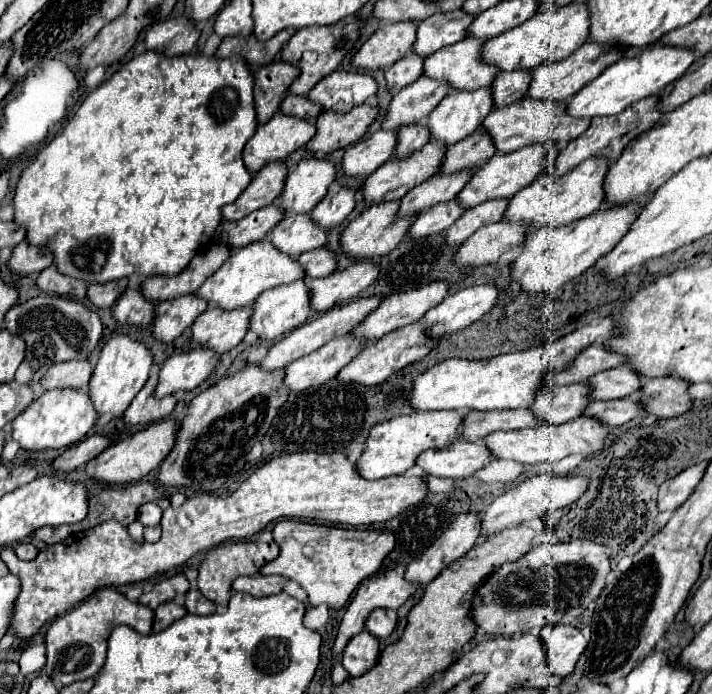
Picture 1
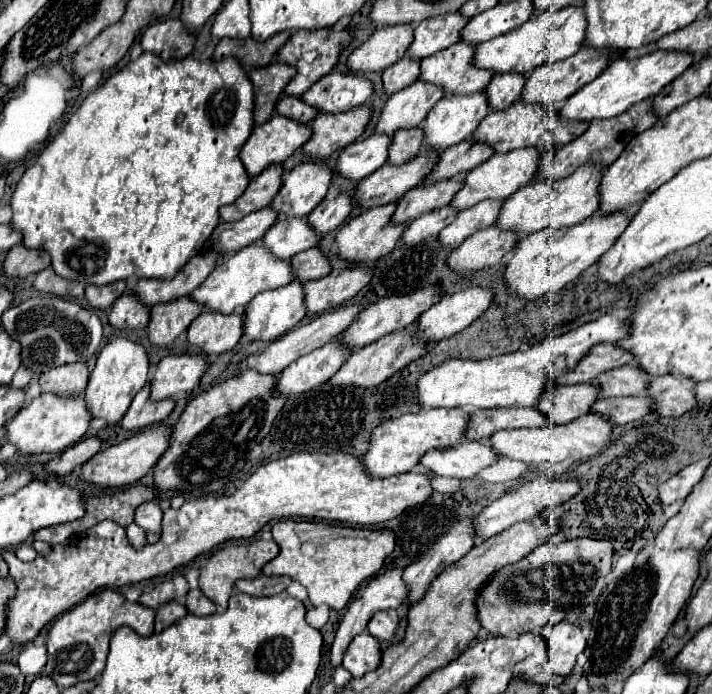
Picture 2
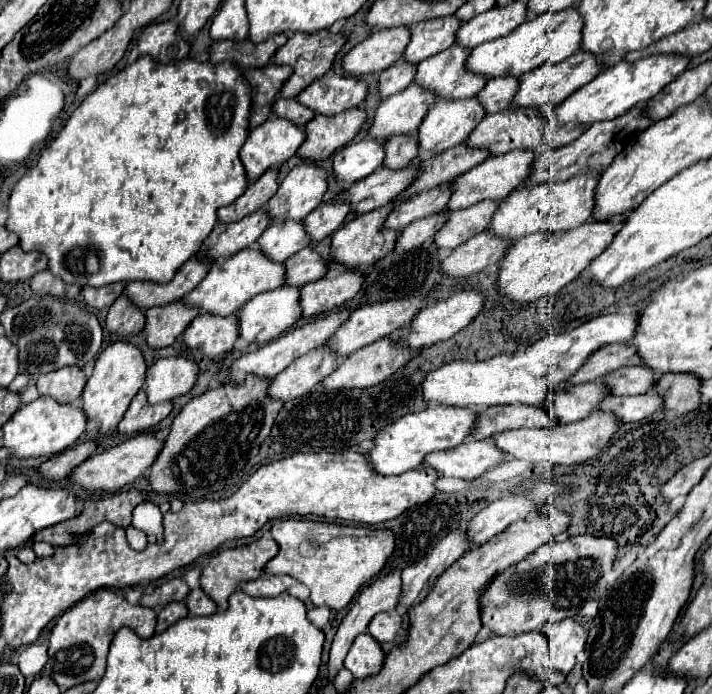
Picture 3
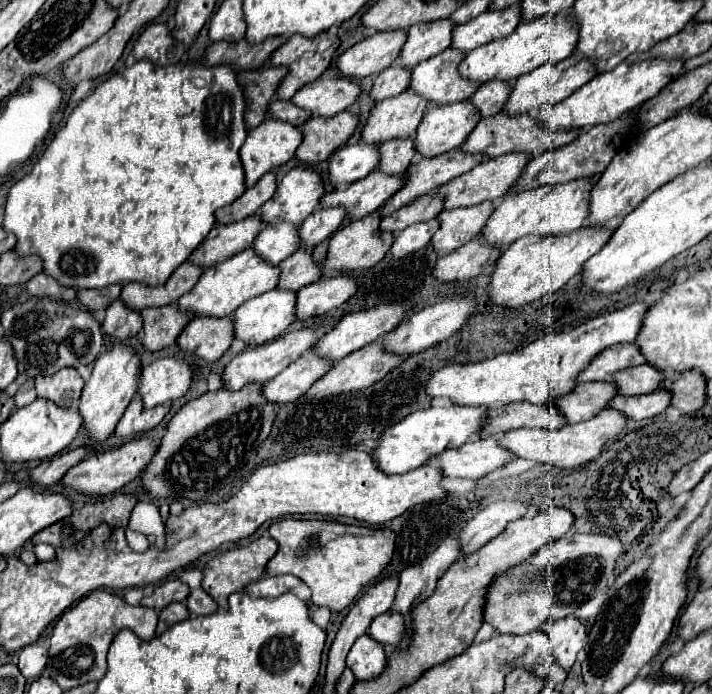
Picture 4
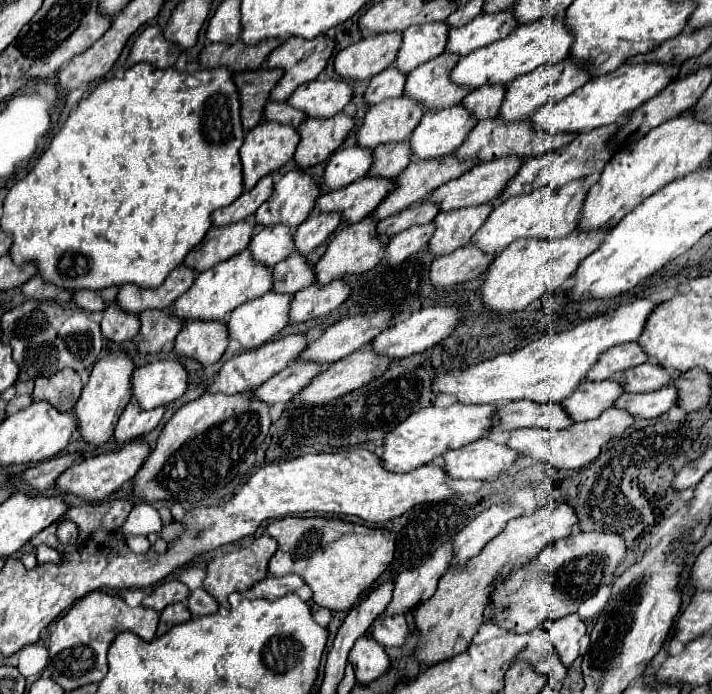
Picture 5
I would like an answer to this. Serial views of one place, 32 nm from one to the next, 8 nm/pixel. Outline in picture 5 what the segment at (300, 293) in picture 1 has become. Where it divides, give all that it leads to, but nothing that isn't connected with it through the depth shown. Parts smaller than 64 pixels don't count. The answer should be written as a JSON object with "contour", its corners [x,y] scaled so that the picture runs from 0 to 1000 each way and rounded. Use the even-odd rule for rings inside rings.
{"contour":[[[374,421],[371,427],[329,444],[315,461],[320,487],[340,496],[340,501],[362,501],[404,470],[404,438],[402,424]]]}

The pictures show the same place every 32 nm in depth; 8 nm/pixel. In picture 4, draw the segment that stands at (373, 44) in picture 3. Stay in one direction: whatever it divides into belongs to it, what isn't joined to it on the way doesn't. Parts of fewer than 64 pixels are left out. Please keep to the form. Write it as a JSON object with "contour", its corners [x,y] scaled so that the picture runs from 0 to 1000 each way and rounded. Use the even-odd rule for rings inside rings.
{"contour":[[[528,46],[492,66],[475,81],[475,101],[486,112],[514,112],[531,107],[559,86],[567,46]]]}

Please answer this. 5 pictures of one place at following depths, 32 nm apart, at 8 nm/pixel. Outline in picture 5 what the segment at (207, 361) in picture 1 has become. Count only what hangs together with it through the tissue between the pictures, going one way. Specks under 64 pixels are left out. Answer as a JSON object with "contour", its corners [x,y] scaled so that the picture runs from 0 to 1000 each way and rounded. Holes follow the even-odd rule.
{"contour":[[[219,519],[185,539],[185,573],[197,591],[233,585],[264,559],[264,539],[247,519]]]}

